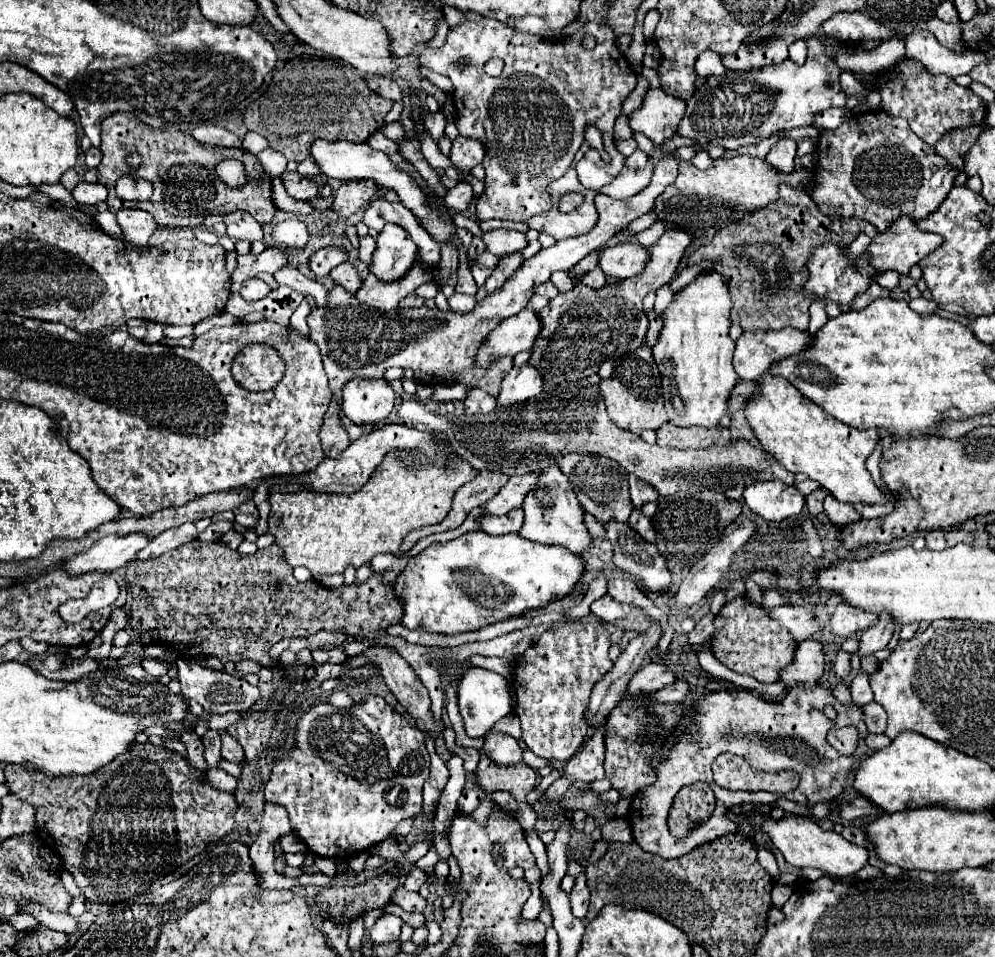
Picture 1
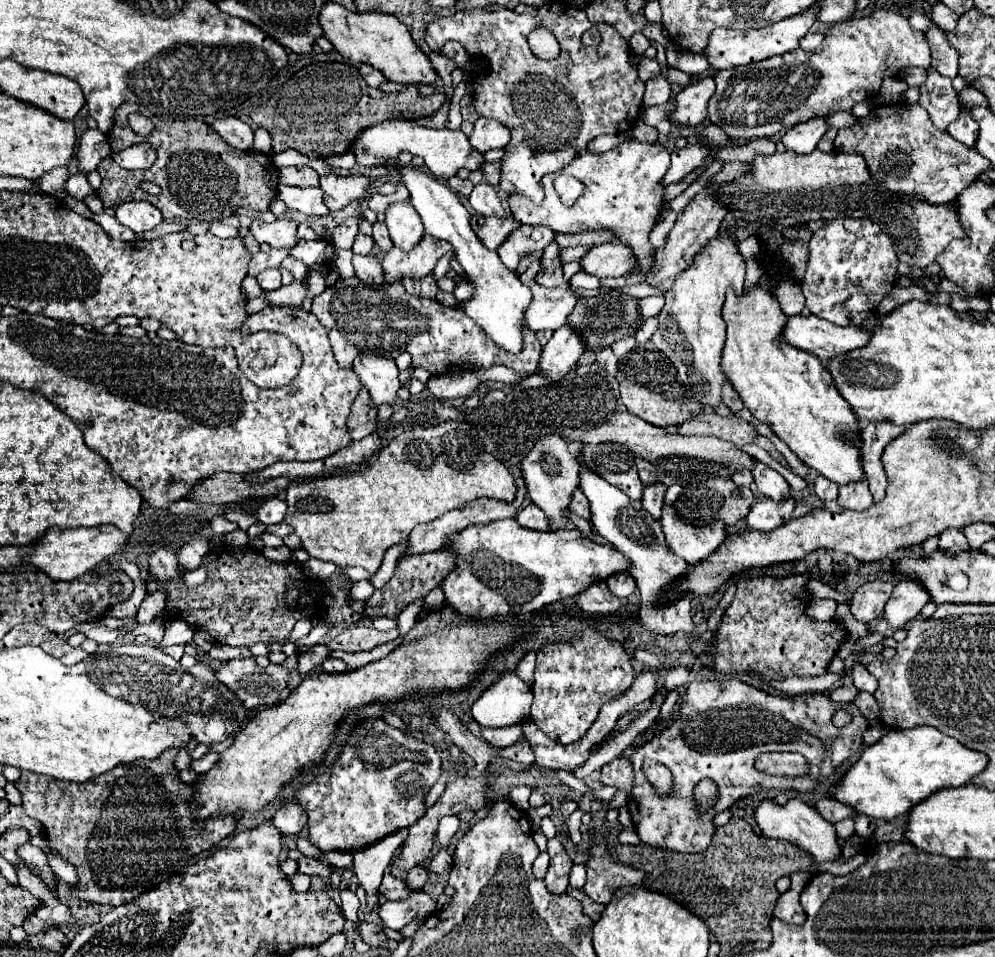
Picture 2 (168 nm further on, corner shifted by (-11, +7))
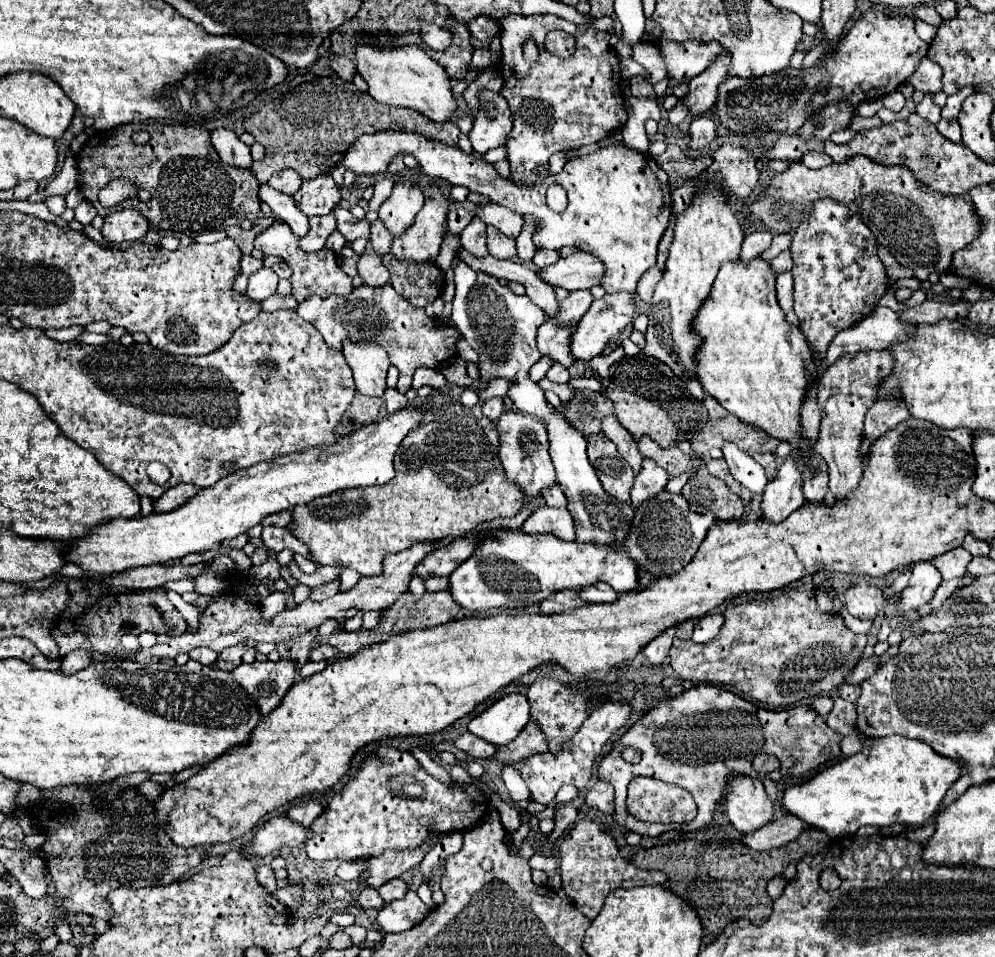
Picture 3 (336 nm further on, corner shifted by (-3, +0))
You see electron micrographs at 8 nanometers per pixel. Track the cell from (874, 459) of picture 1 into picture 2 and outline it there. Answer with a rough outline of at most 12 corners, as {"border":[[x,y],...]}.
{"border":[[872,422],[862,430],[862,466],[874,502],[884,500],[882,452],[906,428]]}

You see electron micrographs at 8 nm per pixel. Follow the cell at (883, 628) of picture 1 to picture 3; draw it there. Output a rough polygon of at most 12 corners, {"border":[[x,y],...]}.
{"border":[[932,561],[912,567],[908,587],[896,603],[918,609],[934,597],[942,575]]}

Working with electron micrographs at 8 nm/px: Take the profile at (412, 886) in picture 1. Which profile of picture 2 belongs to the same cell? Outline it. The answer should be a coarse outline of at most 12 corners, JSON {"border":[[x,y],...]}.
{"border":[[416,866],[408,872],[408,888],[422,890],[428,882],[428,870]]}

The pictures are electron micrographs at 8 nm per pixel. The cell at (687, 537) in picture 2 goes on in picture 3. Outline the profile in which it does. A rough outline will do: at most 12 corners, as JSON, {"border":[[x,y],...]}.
{"border":[[682,493],[636,507],[624,543],[498,531],[450,575],[468,611],[564,587],[640,587],[686,567],[714,515]]}

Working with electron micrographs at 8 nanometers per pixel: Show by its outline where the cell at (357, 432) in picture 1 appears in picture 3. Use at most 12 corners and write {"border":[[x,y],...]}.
{"border":[[388,387],[386,397],[388,413],[408,405],[406,395]]}

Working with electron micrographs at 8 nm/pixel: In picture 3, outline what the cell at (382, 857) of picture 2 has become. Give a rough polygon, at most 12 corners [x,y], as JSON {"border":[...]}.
{"border":[[368,861],[340,863],[342,881],[352,881],[366,871]]}

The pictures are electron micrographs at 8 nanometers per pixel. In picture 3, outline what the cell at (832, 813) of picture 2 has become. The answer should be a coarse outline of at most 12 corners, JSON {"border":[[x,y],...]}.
{"border":[[774,803],[772,823],[744,835],[754,851],[794,841],[804,821]]}

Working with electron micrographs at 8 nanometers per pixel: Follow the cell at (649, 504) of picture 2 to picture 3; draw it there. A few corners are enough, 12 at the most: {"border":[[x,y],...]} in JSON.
{"border":[[644,459],[632,485],[632,507],[660,493],[666,471]]}

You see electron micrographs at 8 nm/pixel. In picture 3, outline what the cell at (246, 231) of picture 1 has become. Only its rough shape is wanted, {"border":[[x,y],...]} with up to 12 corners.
{"border":[[284,221],[254,247],[292,269],[292,295],[350,295],[352,279],[330,249],[306,253]]}

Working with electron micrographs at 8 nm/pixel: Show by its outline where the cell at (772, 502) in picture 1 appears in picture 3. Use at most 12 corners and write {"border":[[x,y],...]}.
{"border":[[724,443],[732,477],[752,493],[764,493],[768,479],[760,463]]}

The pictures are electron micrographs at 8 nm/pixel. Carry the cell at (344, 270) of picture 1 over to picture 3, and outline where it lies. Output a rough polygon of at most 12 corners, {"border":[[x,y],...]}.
{"border":[[364,253],[358,259],[358,273],[366,285],[386,285],[390,271],[380,255]]}

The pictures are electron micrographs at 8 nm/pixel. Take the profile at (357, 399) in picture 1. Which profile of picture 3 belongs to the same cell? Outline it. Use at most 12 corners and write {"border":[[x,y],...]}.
{"border":[[344,341],[356,389],[386,391],[386,351],[372,341]]}

